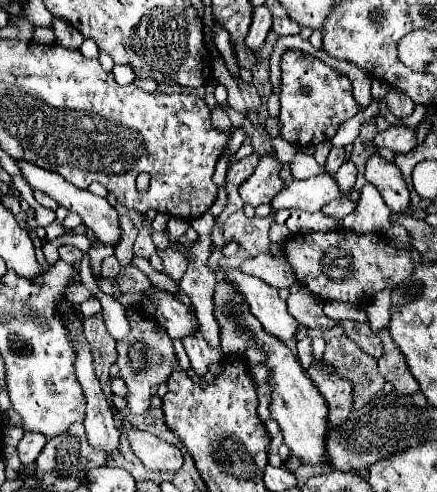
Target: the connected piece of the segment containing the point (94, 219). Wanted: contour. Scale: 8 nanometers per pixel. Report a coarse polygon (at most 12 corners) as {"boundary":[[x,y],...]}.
{"boundary":[[16,160],[34,190],[48,194],[100,242],[120,240],[118,212],[106,198],[60,174]]}

